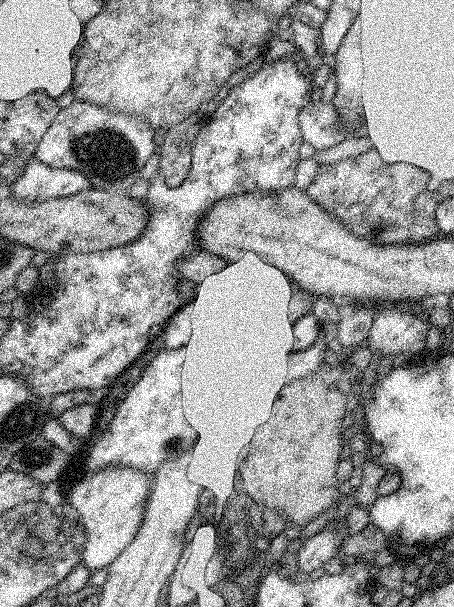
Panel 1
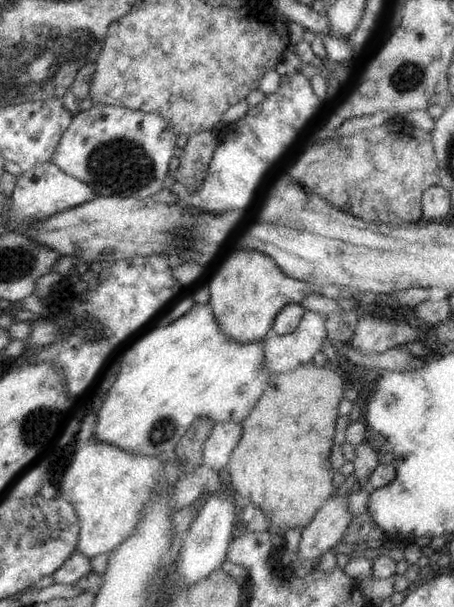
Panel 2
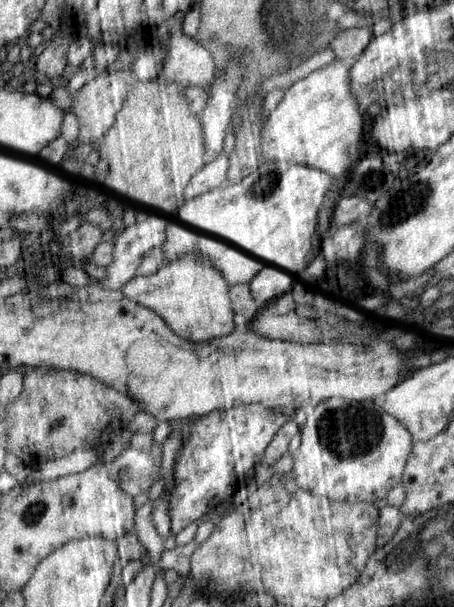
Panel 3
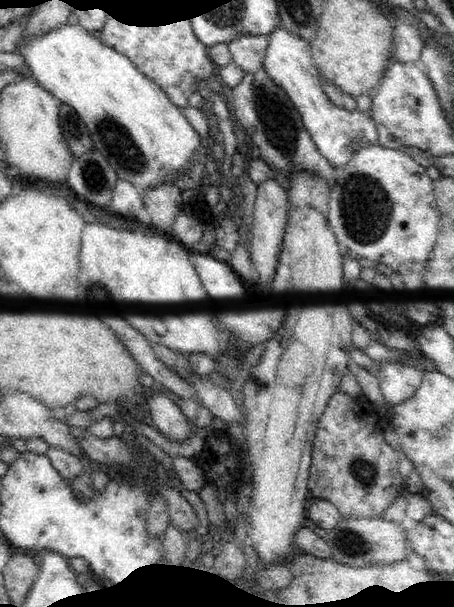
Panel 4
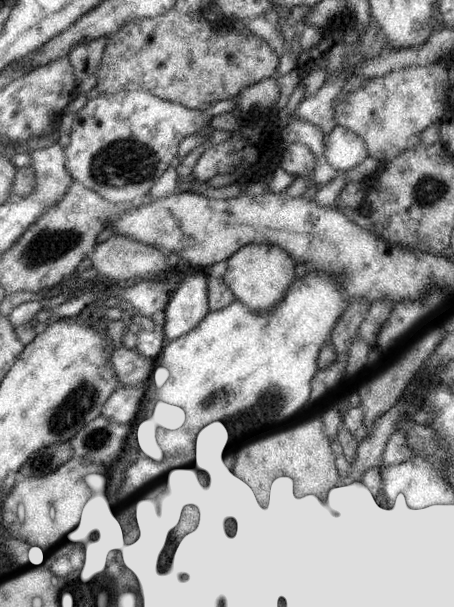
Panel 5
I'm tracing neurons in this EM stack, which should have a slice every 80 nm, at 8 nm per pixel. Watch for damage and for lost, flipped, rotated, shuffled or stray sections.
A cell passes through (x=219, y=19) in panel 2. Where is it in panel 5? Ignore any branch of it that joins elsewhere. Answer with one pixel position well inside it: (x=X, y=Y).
(x=184, y=58)

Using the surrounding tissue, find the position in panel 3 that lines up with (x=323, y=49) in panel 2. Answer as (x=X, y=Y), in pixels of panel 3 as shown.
(x=156, y=569)

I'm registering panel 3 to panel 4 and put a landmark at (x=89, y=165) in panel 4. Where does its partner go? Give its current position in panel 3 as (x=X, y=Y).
(x=376, y=179)

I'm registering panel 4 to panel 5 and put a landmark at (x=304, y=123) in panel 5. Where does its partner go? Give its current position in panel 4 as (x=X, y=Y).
(x=420, y=346)

